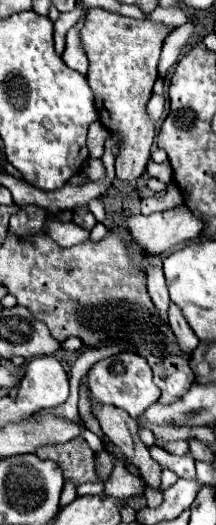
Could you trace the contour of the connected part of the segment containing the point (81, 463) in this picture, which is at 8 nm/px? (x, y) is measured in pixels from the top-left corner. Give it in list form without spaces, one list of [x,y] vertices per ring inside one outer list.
[[[72,438],[64,444],[48,444],[40,446],[34,452],[42,460],[52,460],[62,468],[64,480],[70,480],[74,484],[86,484],[86,482],[98,482],[96,474],[96,456],[86,444],[86,440]]]

